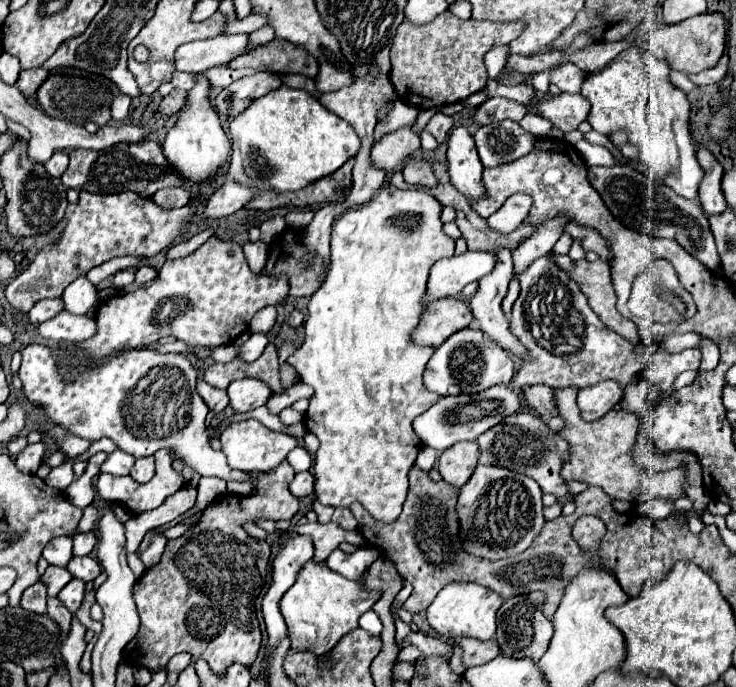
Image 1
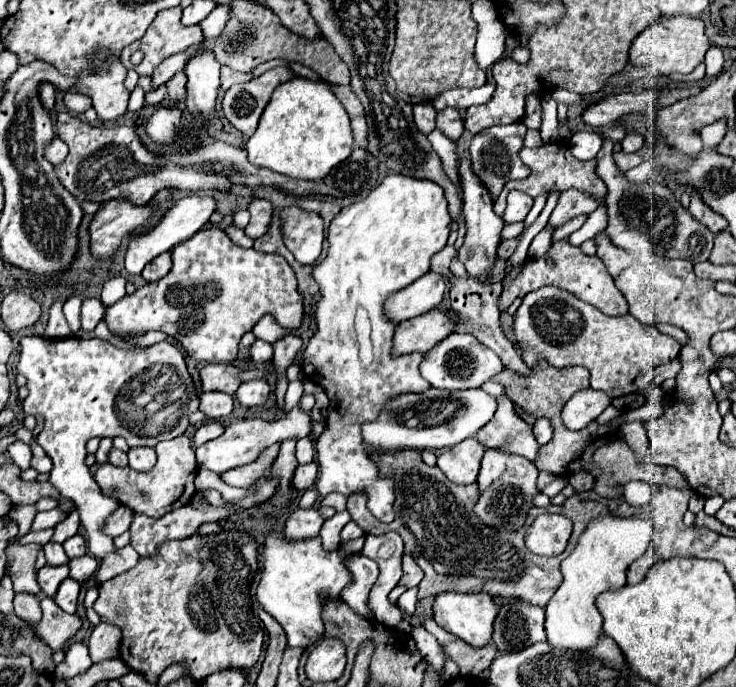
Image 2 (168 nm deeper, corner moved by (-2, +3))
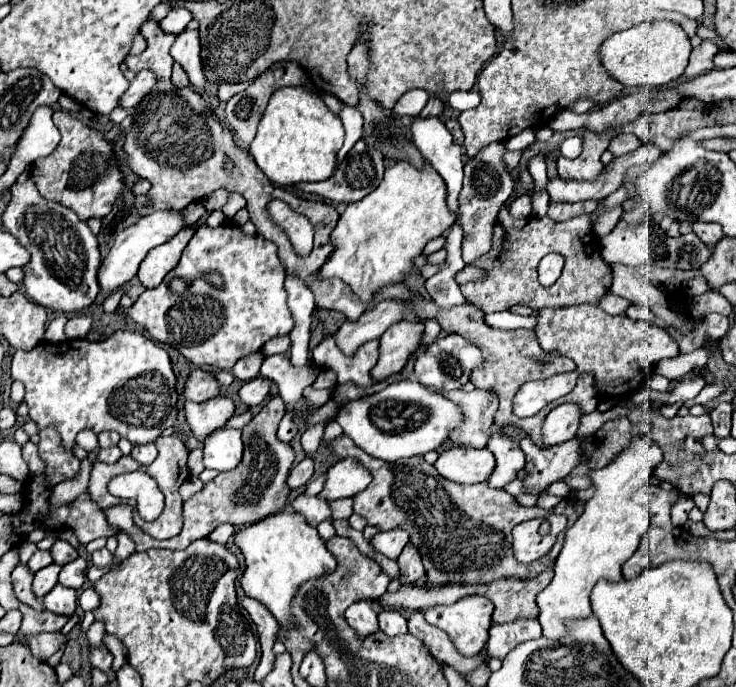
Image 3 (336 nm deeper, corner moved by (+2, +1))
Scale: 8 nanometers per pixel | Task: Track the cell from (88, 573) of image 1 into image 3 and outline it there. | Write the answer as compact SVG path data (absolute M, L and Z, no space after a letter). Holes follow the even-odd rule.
M83 557L67 563L61 569L59 583L65 585L65 587L71 587L71 589L79 589L83 585L83 581L85 581L85 569L87 569L87 561Z

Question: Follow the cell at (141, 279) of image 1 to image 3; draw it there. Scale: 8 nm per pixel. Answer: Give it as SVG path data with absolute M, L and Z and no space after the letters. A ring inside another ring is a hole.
M197 225L193 227L185 227L183 231L179 231L179 235L175 235L173 239L169 239L167 243L155 247L141 263L139 267L139 281L147 287L147 289L153 289L157 287L163 277L179 263L179 257L181 257L181 251L185 249L187 241L193 237Z

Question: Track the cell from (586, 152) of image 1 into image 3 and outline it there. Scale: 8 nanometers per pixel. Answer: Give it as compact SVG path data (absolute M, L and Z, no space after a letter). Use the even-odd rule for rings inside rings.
M569 137L561 143L561 155L565 159L575 159L583 151L583 137Z

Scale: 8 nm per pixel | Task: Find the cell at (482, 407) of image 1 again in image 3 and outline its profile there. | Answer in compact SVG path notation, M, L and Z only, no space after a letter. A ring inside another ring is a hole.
M403 379L379 393L347 403L335 421L343 427L345 435L355 441L357 447L381 461L391 463L403 457L435 451L449 439L453 429L463 425L463 411L459 411L459 407L441 393L435 393L417 381Z

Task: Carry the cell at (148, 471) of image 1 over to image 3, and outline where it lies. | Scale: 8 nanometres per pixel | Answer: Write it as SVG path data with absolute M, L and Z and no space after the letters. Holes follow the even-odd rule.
M147 443L147 445L135 445L133 451L131 451L131 457L141 463L141 465L147 465L147 463L153 463L155 457L157 457L157 447L155 443Z

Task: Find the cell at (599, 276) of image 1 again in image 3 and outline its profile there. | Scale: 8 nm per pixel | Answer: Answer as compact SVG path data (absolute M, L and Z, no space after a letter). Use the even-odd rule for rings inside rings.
M501 209L497 215L497 223L493 229L493 247L487 255L483 255L481 259L475 261L477 267L487 269L487 277L477 281L477 283L467 283L461 287L463 295L479 305L485 313L495 313L495 311L507 311L511 305L529 305L533 309L541 309L541 307L567 307L567 305L597 305L601 301L601 297L605 297L611 289L611 267L609 263L603 261L601 251L599 251L599 241L595 241L593 233L591 233L591 225L589 225L589 215L579 215L575 219L569 221L561 221L561 223L553 223L549 217L537 219L513 219L507 209ZM547 253L559 253L565 257L565 267L563 273L559 277L559 281L551 287L543 287L537 281L537 265L541 261L541 257L545 257Z

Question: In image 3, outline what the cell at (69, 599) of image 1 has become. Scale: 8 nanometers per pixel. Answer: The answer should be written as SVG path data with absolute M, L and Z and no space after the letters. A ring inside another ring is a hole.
M57 583L57 587L53 587L53 591L43 599L43 603L45 603L45 609L71 617L77 607L77 593Z

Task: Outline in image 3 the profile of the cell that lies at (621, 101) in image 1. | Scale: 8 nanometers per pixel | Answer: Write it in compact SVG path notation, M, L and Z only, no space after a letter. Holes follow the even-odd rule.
M703 41L701 47L693 49L691 53L691 61L689 61L689 67L687 67L687 77L697 77L697 75L703 75L707 71L713 69L713 55L717 53L717 45L711 43L711 41Z

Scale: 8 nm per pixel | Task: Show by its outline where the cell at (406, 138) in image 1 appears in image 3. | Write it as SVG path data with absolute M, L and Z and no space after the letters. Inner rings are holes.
M431 97L429 103L425 105L425 109L419 113L421 119L429 119L429 117L437 117L443 111L443 101L437 97Z

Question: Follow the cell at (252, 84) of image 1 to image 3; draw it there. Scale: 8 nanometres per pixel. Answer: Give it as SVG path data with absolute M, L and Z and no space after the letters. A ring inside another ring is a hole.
M287 63L285 69L277 71L267 71L261 77L253 81L253 85L237 95L233 95L227 101L225 115L237 137L241 139L243 145L249 145L255 137L257 123L267 107L267 101L271 93L279 87L287 85L305 85L311 87L309 79L305 79L305 71L299 63Z

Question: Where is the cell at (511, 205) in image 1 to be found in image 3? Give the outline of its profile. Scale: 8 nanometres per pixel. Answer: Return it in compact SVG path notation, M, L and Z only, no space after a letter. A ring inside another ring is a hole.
M521 195L521 197L513 199L511 205L509 205L509 213L511 213L515 219L529 217L529 213L531 213L531 197L529 197L529 195Z

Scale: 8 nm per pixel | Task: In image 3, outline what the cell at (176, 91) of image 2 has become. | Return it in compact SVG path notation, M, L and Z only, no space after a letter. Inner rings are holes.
M173 63L171 83L173 83L175 87L187 87L187 85L189 85L189 79L187 79L187 75L185 75L185 71L181 69L181 65L179 65L179 63Z

